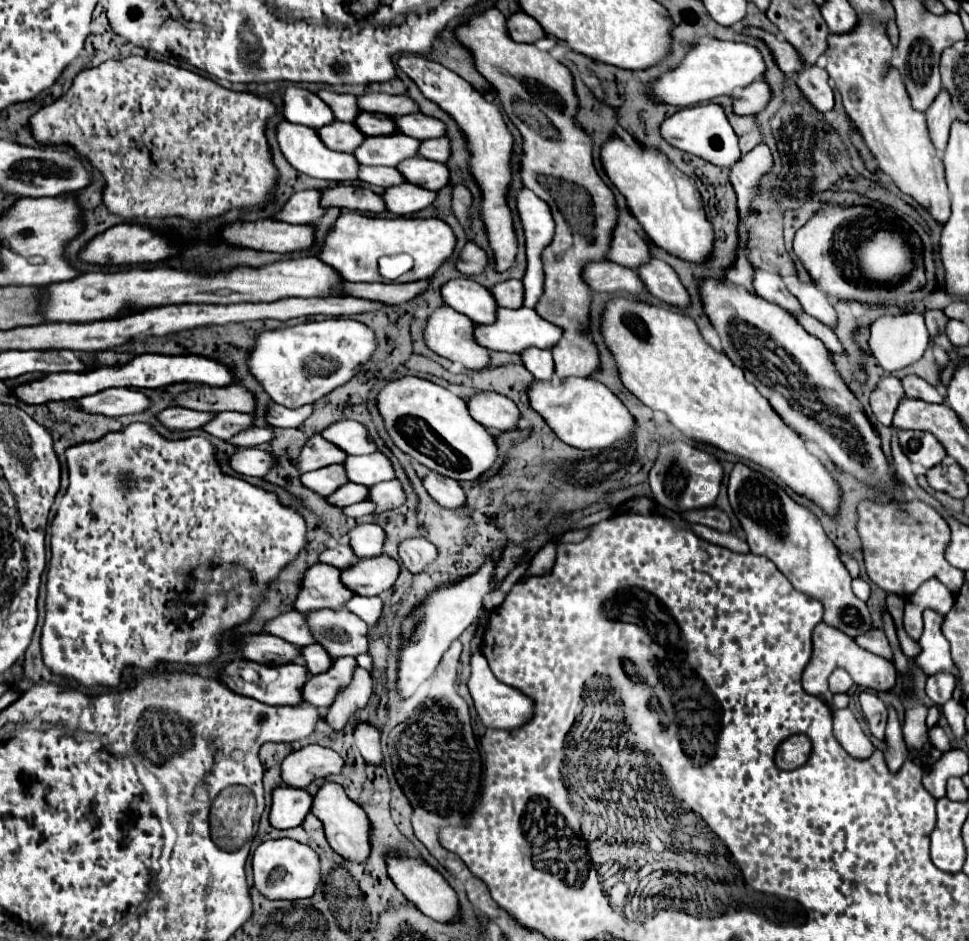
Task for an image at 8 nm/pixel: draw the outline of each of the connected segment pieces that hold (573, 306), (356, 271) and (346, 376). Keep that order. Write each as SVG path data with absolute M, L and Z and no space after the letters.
M489 8L485 12L471 14L467 22L455 28L455 38L463 48L469 50L473 66L485 80L493 86L497 92L497 98L509 116L509 120L517 126L523 140L523 158L521 158L521 182L525 188L533 190L541 200L545 200L551 208L553 220L555 220L555 236L541 252L545 282L543 282L543 294L541 300L535 306L535 312L541 314L545 320L557 324L563 330L561 340L551 348L553 362L555 362L555 374L557 378L569 378L569 376L593 376L597 372L599 356L597 348L593 346L591 334L585 332L585 326L589 322L589 304L591 304L591 290L581 278L581 270L591 260L603 260L609 244L611 244L611 232L617 222L617 210L615 210L615 198L613 192L603 184L603 180L597 176L591 156L591 136L585 134L579 126L575 126L573 116L577 112L577 98L573 92L573 78L571 72L549 56L549 52L537 50L533 44L517 44L507 36L505 28L505 16L497 8Z
M359 212L341 214L323 238L323 246L317 258L331 266L339 278L347 282L381 282L377 274L377 260L391 254L409 254L415 266L399 278L399 282L427 280L451 254L455 248L455 236L451 228L439 218L373 218Z
M349 318L305 322L263 330L249 350L249 372L275 404L299 408L313 404L337 386L349 382L375 352L375 334L365 324Z

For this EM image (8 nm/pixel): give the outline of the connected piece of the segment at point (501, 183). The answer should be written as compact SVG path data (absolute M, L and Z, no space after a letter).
M399 56L397 66L419 86L423 96L431 102L435 102L443 112L447 112L459 132L463 134L467 142L467 150L471 154L469 158L469 172L475 180L475 184L481 190L481 222L485 226L485 234L489 240L489 246L493 250L493 270L495 272L505 272L517 254L517 238L513 230L513 220L509 206L505 202L505 192L509 186L509 176L511 176L511 146L513 146L513 136L509 134L501 112L497 110L495 104L489 104L479 92L473 90L469 82L465 82L461 76L455 72L449 72L445 66L423 58L423 56Z

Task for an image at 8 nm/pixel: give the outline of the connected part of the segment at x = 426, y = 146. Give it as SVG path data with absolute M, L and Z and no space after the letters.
M443 136L433 138L433 140L421 140L421 158L435 160L435 162L447 162L449 142Z

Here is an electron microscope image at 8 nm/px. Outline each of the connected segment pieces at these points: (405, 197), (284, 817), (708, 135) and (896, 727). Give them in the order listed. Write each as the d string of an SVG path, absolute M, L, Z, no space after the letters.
M409 182L397 184L393 188L385 188L381 196L385 202L385 210L395 216L405 216L405 214L423 210L435 200L435 192L417 188L415 184L409 184Z
M279 786L273 790L273 804L269 812L269 822L277 830L295 828L303 822L311 810L311 794L307 790L297 790L291 786Z
M701 104L701 106L691 106L691 108L683 108L683 110L675 112L661 124L661 136L671 146L675 146L683 152L689 152L693 156L699 156L715 166L731 168L741 158L737 136L733 132L729 120L725 118L723 108L717 104Z
M889 708L889 722L887 722L887 732L885 732L885 742L887 750L885 754L885 764L891 772L899 772L901 764L909 758L909 750L905 746L903 734L901 734L901 724L897 720L897 714L893 708Z

